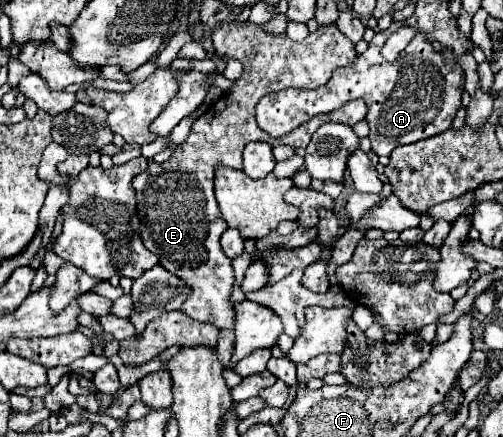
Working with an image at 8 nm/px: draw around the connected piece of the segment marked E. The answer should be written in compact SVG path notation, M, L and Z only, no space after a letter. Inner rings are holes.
M234 21L214 29L212 43L218 57L238 59L242 63L242 75L218 101L214 101L214 105L208 107L202 117L194 121L188 139L176 147L174 155L162 165L150 163L144 173L134 177L132 187L136 191L136 211L140 217L140 237L144 247L156 253L160 265L172 275L180 277L190 289L190 297L182 303L180 311L194 321L214 323L218 329L232 329L234 309L230 305L230 293L234 273L230 259L220 247L220 235L226 231L226 221L222 221L214 197L214 165L242 169L242 149L250 141L266 141L272 147L306 147L312 133L324 123L354 125L362 121L366 115L366 105L344 103L340 109L308 119L304 125L298 125L284 137L270 137L256 123L258 99L288 87L318 89L320 85L326 85L334 69L346 67L354 61L354 43L346 41L338 27L318 29L302 43L296 43L286 35L266 35L260 25Z

